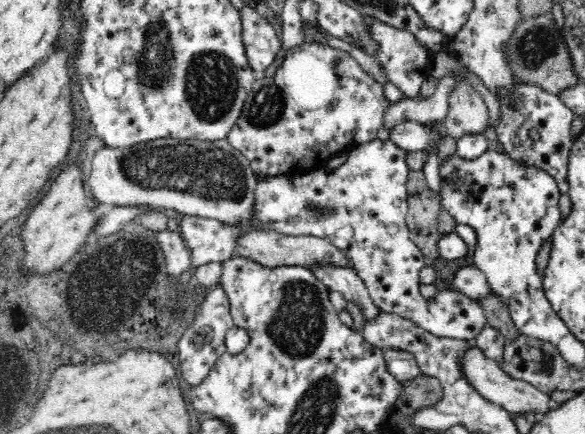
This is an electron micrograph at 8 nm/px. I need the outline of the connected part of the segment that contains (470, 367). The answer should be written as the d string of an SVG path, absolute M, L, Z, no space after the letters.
M475 344L463 346L462 349L457 351L457 364L459 376L463 378L463 381L466 381L466 384L469 384L469 387L473 388L473 391L481 394L481 397L488 399L493 404L502 405L512 413L525 411L525 409L536 409L536 411L545 412L553 404L548 397L548 393L542 392L527 381L510 377Z

